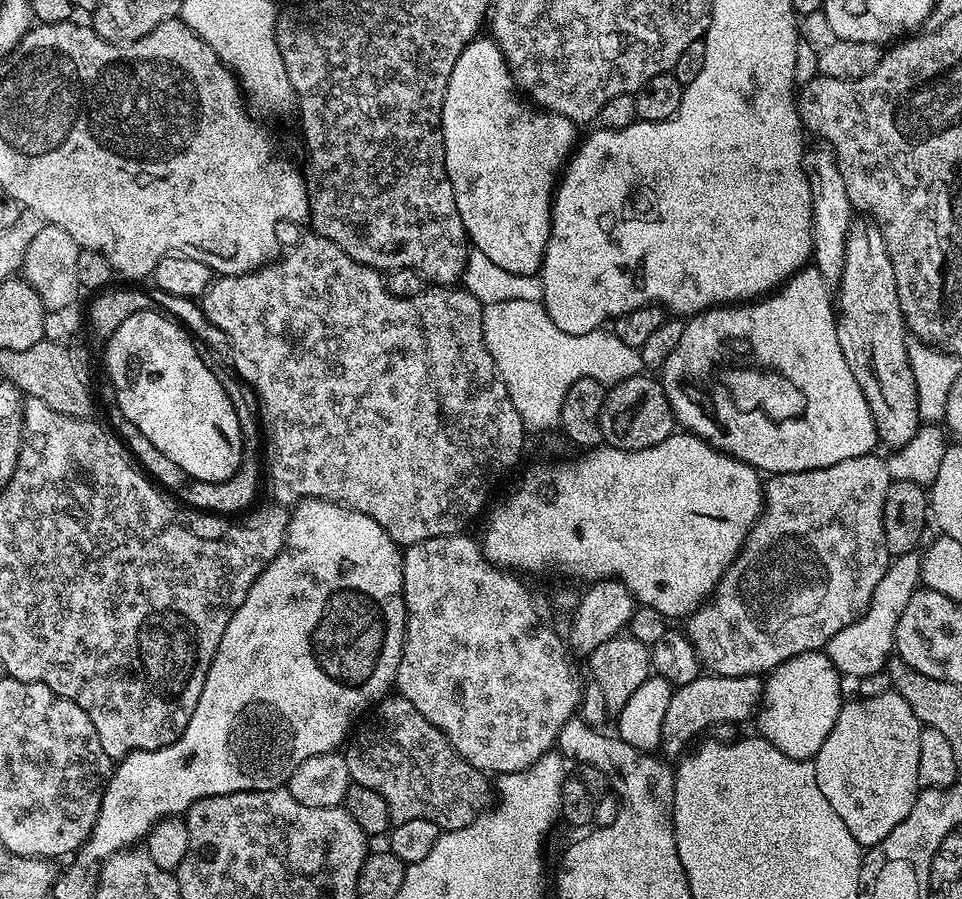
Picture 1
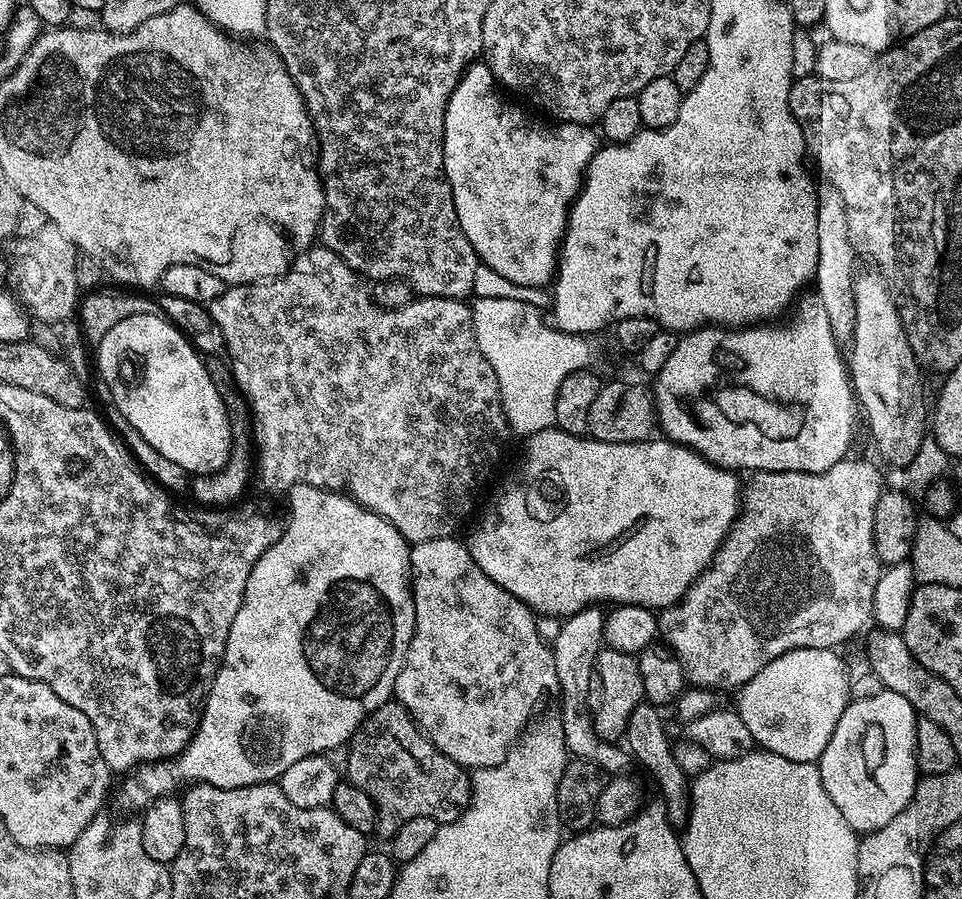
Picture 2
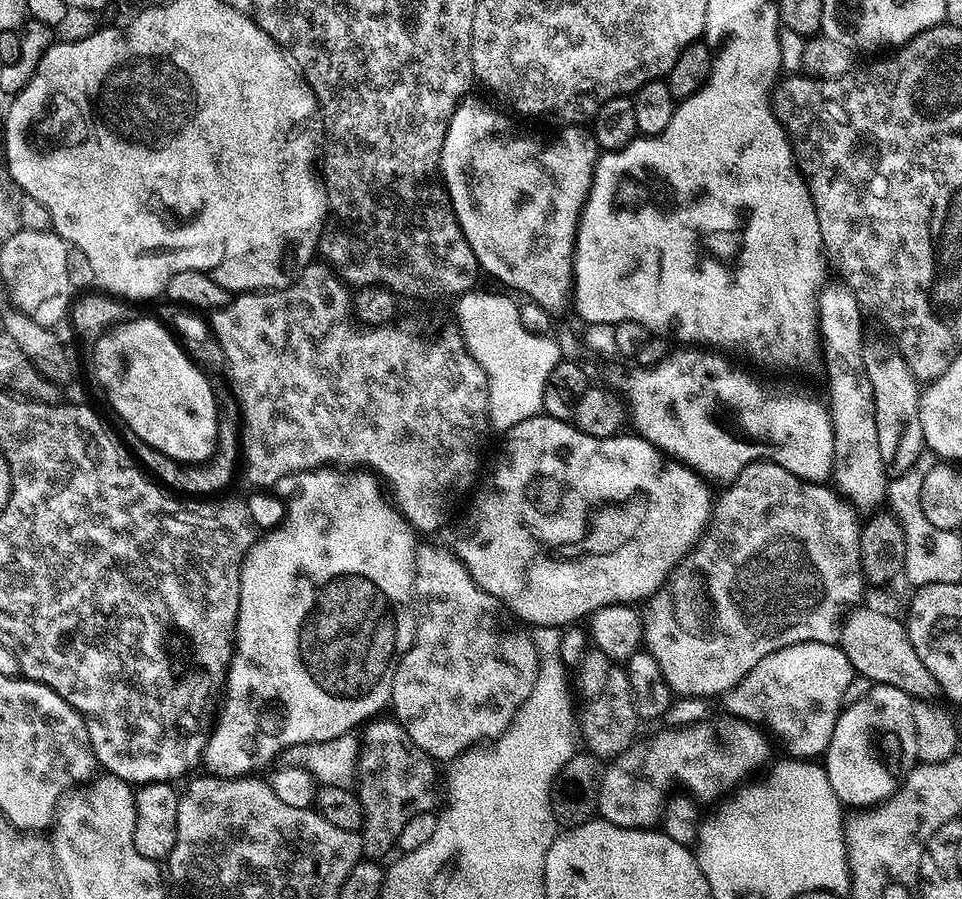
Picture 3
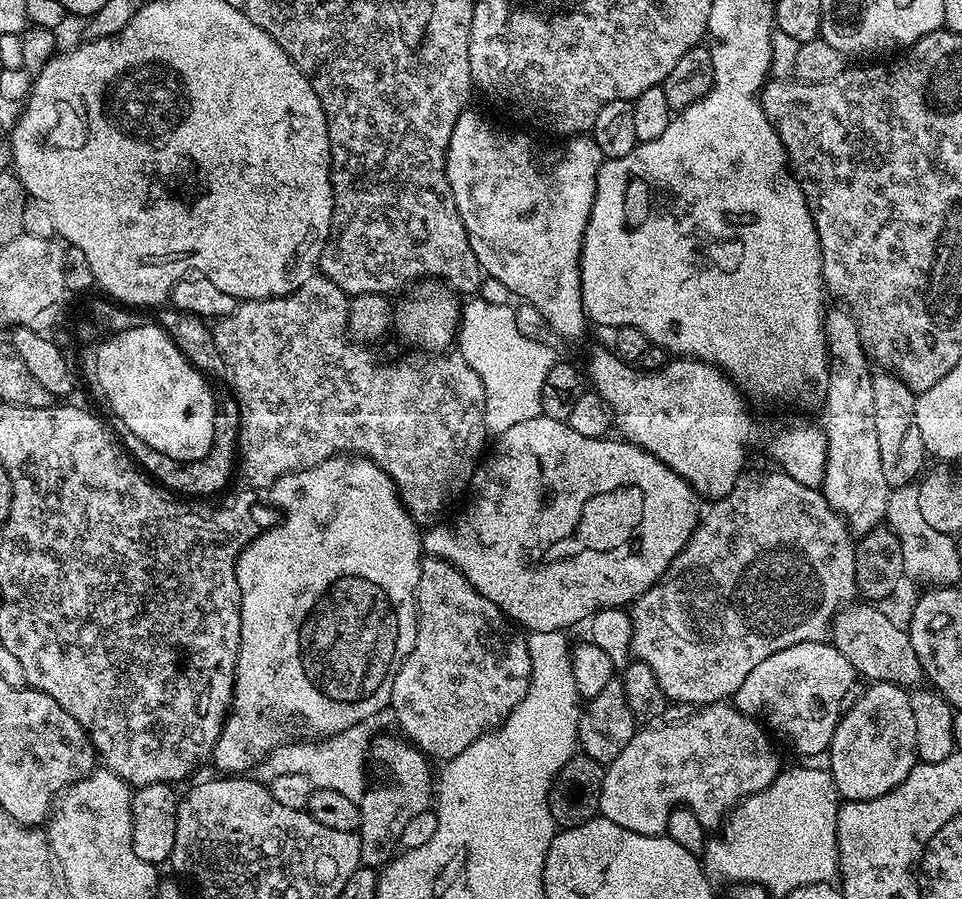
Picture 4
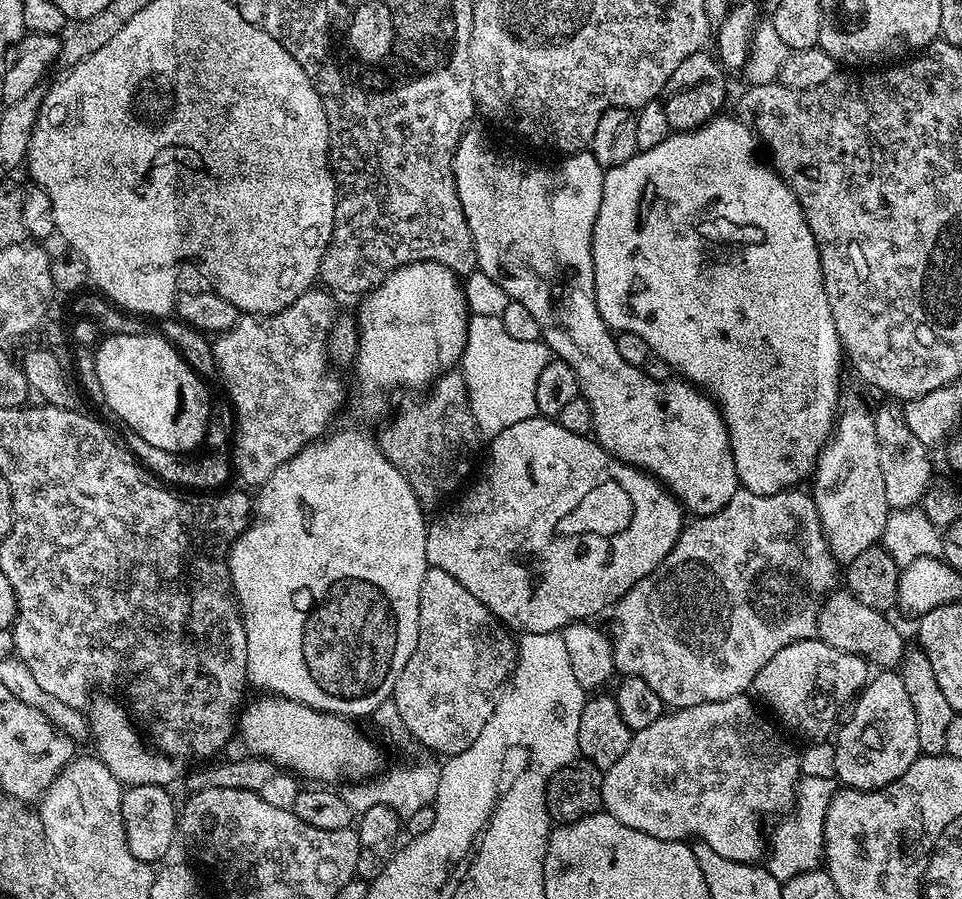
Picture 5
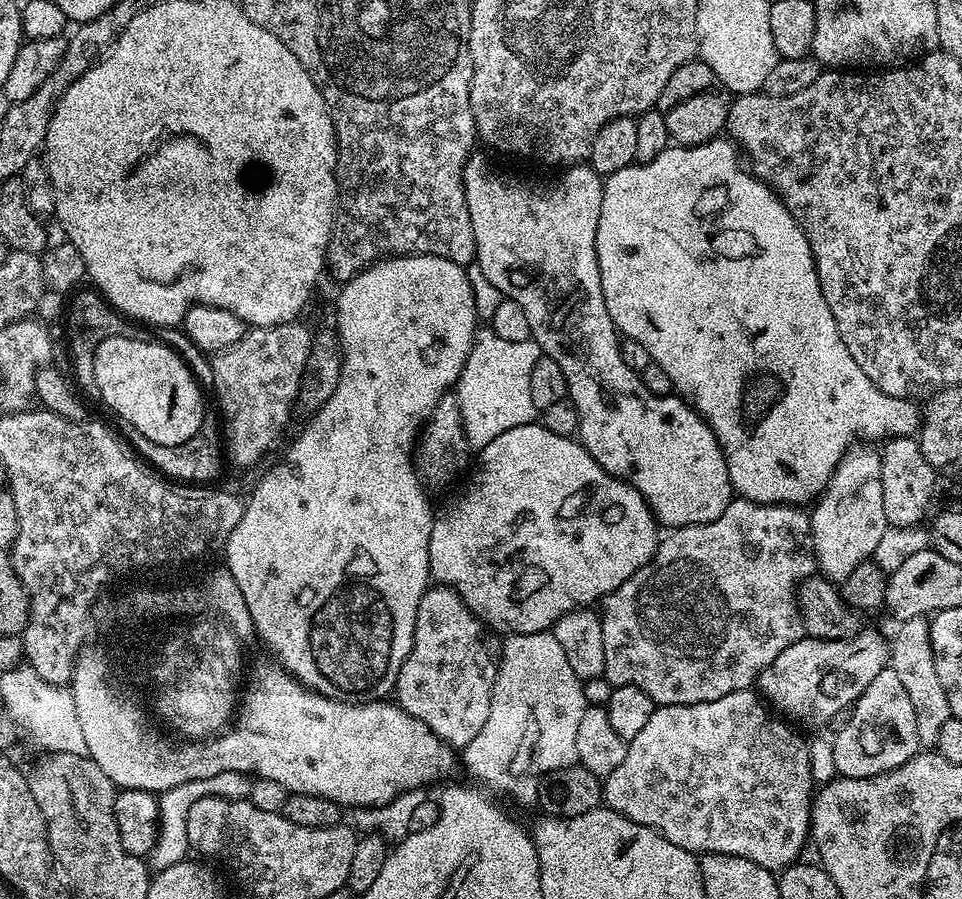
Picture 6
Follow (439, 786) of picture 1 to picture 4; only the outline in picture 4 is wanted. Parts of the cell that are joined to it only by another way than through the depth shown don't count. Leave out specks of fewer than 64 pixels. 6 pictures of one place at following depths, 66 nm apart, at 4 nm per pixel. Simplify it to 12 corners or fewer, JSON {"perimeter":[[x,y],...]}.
{"perimeter":[[403,735],[371,759],[388,781],[359,797],[360,863],[381,869],[434,804],[434,768]]}

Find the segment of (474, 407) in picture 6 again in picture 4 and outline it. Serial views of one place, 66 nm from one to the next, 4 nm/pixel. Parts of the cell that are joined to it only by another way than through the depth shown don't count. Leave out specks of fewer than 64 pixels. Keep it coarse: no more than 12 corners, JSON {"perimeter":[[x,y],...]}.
{"perimeter":[[495,299],[463,305],[458,351],[499,434],[541,415],[558,360]]}

